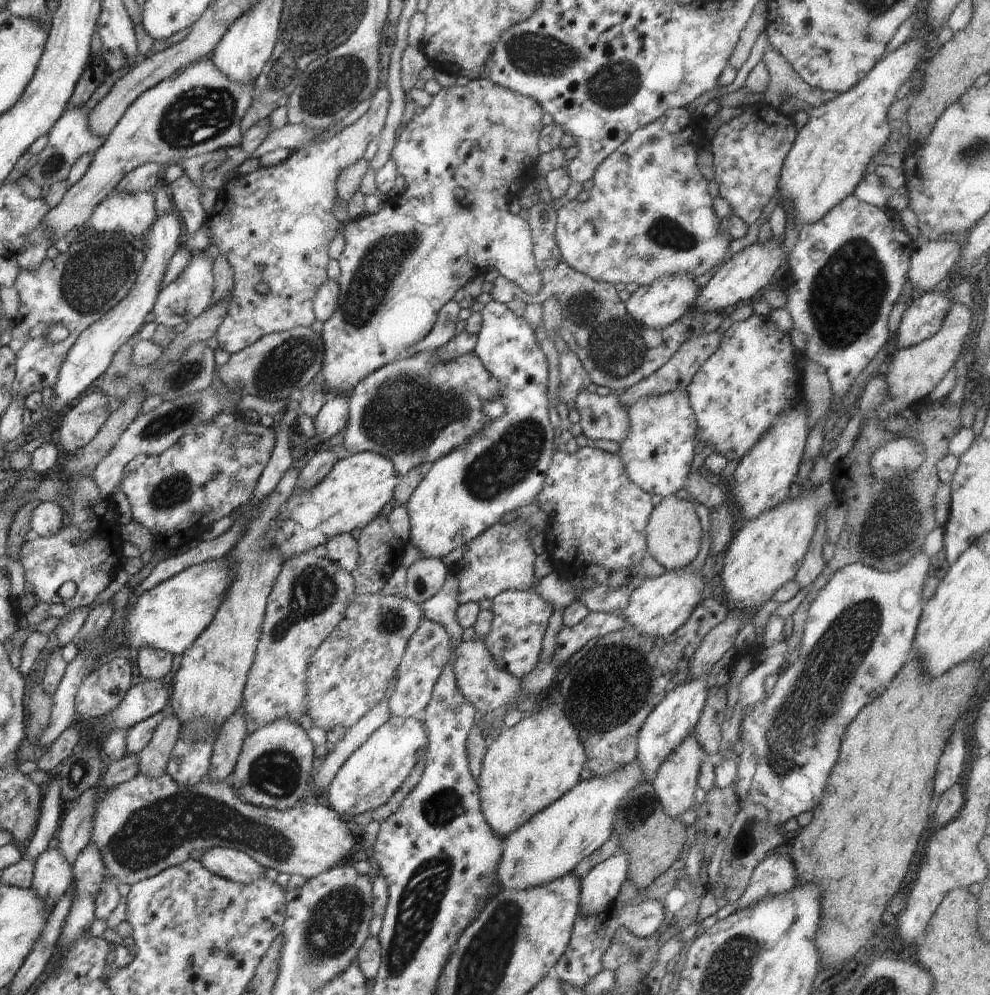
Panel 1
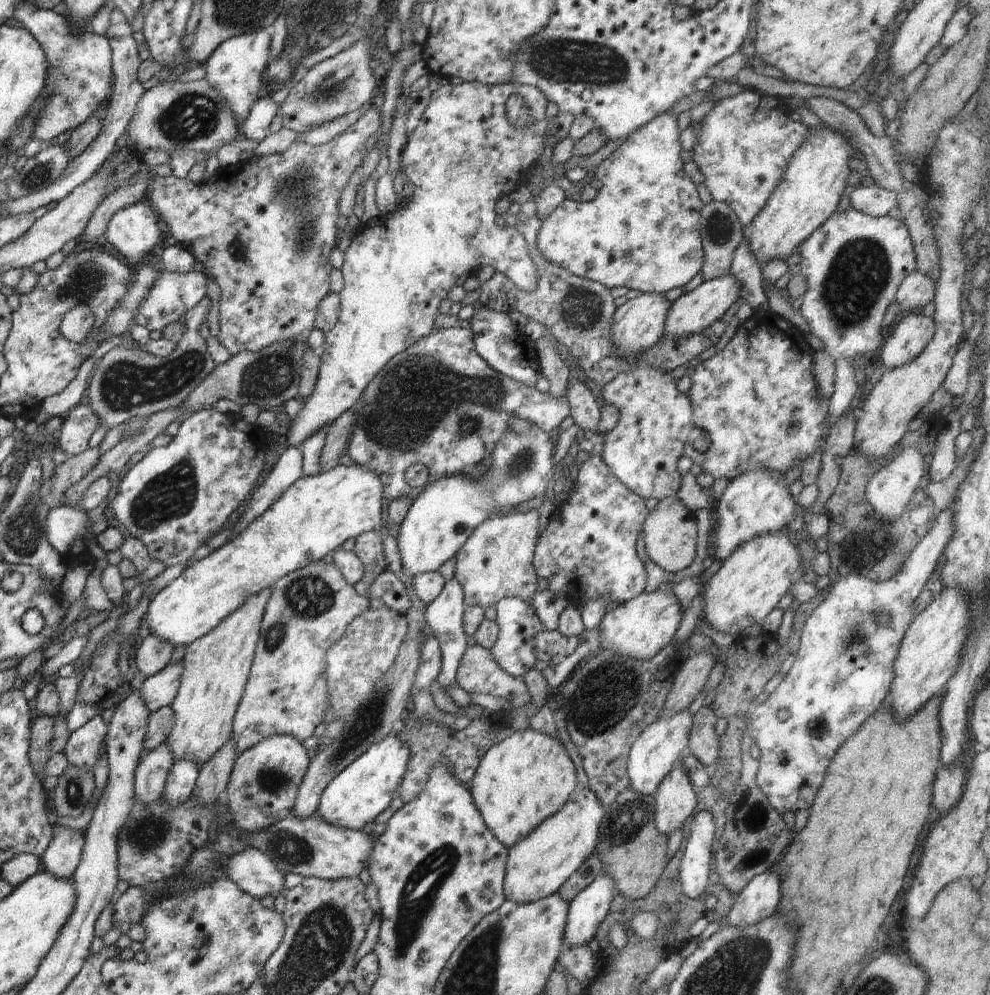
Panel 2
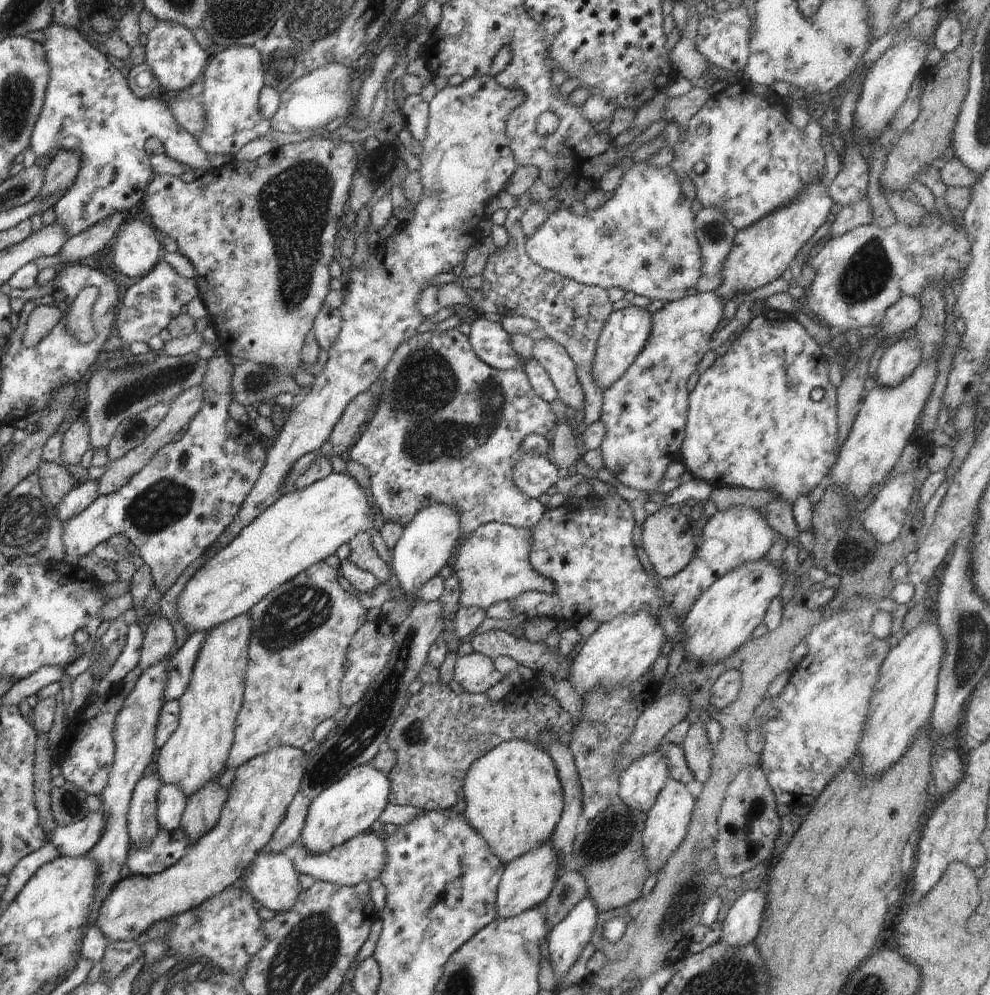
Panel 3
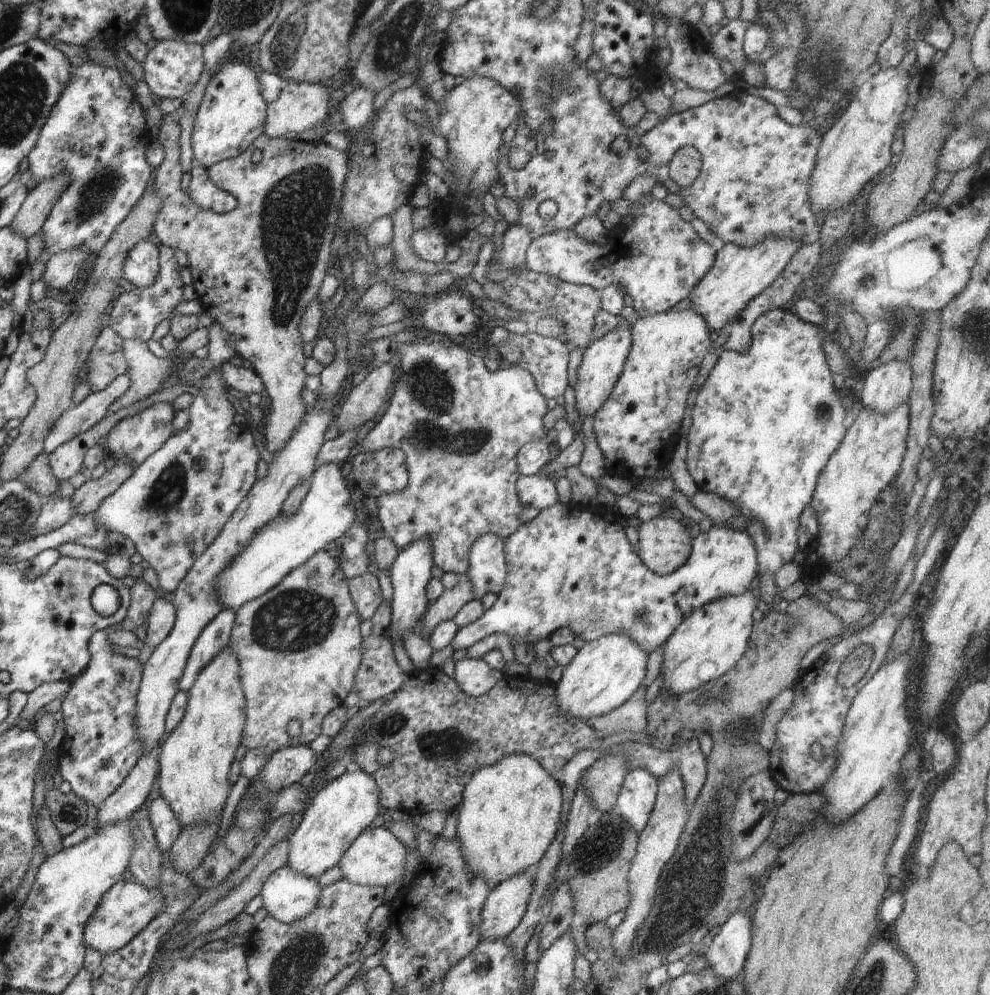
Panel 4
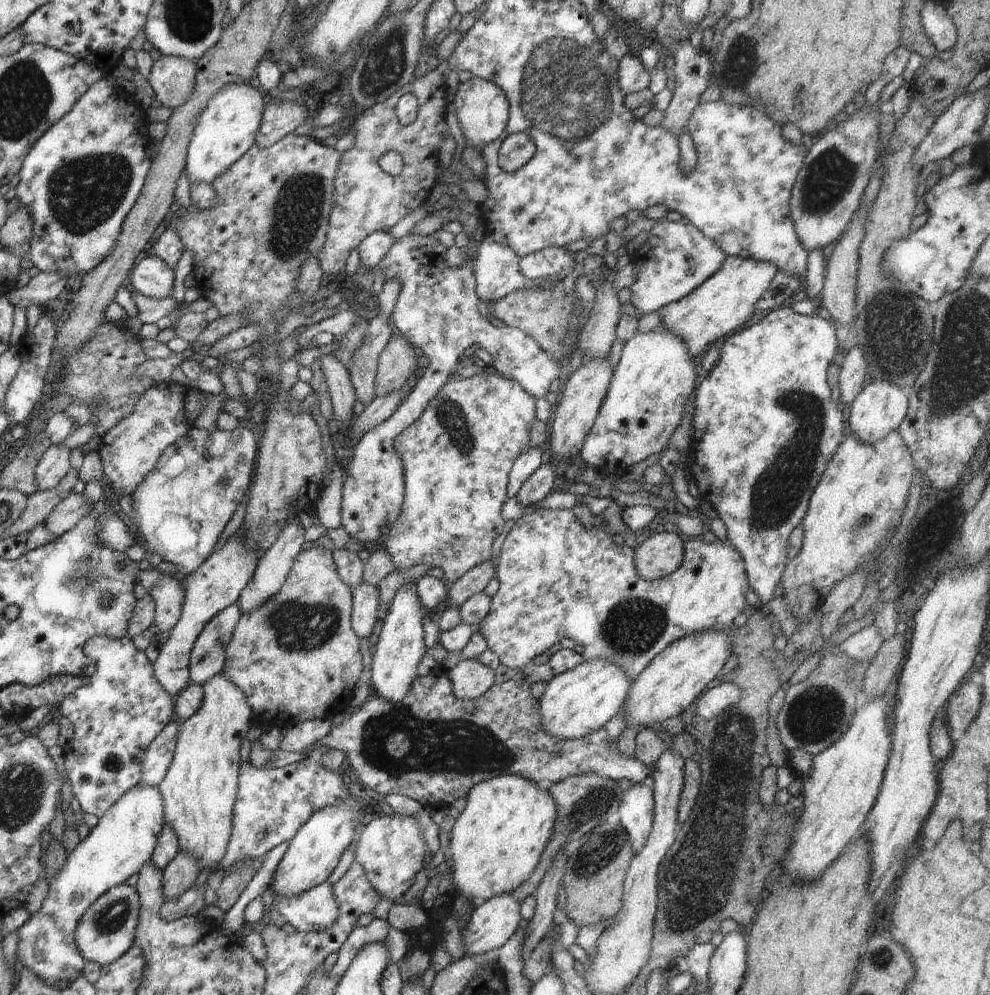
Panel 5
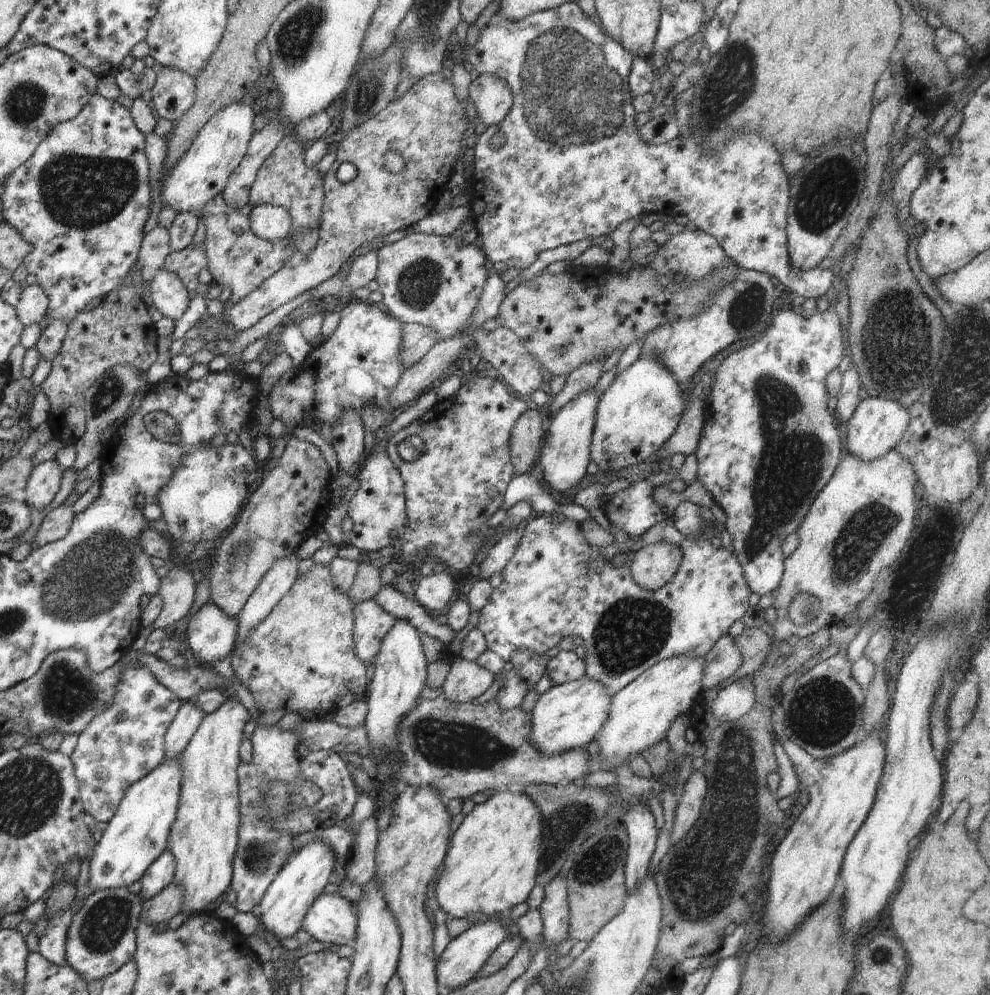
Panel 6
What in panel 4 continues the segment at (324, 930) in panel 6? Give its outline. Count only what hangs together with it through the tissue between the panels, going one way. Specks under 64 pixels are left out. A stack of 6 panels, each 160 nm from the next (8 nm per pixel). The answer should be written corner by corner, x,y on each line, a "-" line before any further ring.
286,864
270,874
260,896
269,916
293,924
317,908
321,890
314,879
294,873

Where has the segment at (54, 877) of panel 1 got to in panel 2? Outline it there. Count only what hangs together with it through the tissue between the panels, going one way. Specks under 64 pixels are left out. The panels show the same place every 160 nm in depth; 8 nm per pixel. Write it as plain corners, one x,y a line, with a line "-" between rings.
53,826
53,835
50,844
40,857
42,869
51,872
55,878
72,878
79,865
85,830
72,827

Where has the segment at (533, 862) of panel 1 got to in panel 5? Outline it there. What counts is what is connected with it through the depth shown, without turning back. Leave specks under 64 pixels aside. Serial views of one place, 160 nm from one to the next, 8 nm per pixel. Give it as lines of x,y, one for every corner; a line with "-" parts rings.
504,892
486,902
477,903
468,920
469,925
462,931
465,956
480,955
500,949
519,928
521,920
521,902
513,892

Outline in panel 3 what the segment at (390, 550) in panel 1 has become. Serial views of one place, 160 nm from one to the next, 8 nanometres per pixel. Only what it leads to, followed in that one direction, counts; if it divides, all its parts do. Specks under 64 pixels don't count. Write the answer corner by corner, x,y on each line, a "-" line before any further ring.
360,532
350,542
350,555
347,560
358,568
370,572
380,583
387,583
391,577
391,567
378,556
369,534

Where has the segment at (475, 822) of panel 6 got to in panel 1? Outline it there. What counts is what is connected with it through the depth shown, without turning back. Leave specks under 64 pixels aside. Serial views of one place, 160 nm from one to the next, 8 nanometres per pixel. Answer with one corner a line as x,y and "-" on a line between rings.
555,705
542,707
531,715
522,716
521,720
515,721
513,727
504,728
492,744
488,745
477,785
486,822
502,839
513,834
517,828
556,802
580,781
579,775
582,768
585,768
586,753
570,719
566,718
564,711
555,714

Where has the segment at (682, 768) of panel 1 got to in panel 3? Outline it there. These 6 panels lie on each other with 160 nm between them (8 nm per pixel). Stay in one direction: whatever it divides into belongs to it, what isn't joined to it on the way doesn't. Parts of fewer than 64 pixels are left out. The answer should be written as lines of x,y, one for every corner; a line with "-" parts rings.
668,779
660,790
656,803
647,813
648,820
642,834
644,849
646,850
646,866
651,874
656,874
664,864
673,856
674,850
682,844
686,837
688,826
696,808
696,798
690,794
682,782

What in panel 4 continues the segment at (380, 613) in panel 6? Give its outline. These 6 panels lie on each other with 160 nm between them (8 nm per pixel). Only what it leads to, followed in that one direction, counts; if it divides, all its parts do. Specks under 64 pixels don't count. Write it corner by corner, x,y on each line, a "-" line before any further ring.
375,571
350,579
349,592
359,620
371,620
383,602
383,594

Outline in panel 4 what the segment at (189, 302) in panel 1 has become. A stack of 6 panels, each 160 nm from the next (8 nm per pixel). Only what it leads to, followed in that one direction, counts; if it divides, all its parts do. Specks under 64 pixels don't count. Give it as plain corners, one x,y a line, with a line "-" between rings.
156,241
159,251
159,270
156,280
148,288
137,288
127,293
121,291
107,314
107,325
123,340
140,340
146,343
153,337
154,330
167,319
174,317
174,308
182,302
184,282
180,266
174,257
175,250

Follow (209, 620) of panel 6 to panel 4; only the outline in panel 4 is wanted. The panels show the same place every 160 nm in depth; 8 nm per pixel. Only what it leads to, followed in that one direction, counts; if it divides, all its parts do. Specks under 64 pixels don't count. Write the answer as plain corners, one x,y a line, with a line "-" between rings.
225,609
210,622
210,625
205,627
205,630
201,631
200,637
190,652
183,678
180,680
179,689
181,691
190,691
205,666
229,646
235,619
235,612

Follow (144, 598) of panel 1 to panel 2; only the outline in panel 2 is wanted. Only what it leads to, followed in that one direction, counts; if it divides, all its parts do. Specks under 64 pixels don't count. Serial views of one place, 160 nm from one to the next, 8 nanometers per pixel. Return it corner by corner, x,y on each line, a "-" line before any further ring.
336,465
318,475
303,476
232,540
192,563
149,601
145,620
150,632
174,646
189,645
214,630
248,597
261,593
287,574
322,560
348,538
367,532
381,534
387,569
398,575
403,566
397,539
382,524
384,497
378,475
360,465

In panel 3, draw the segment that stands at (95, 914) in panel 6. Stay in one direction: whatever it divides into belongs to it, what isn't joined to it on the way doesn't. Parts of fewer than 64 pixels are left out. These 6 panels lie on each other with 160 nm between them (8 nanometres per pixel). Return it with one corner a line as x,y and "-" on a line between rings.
289,745
270,748
244,762
236,770
216,826
192,844
188,854
171,868
150,877
131,875
120,880
102,902
94,925
111,942
135,940
152,924
193,910
232,887
285,821
307,765
307,754

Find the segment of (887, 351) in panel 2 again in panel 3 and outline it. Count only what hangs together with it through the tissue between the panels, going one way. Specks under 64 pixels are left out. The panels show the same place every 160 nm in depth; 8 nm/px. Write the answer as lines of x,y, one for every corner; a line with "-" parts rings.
915,336
898,340
880,358
876,372
877,386
898,386
912,375
922,358
922,342

